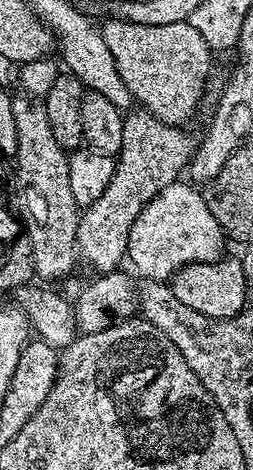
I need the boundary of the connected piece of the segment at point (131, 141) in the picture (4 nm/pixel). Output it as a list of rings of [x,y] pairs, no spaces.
[[[133,108],[124,115],[123,124],[123,144],[121,150],[115,155],[115,165],[111,184],[103,188],[103,196],[95,200],[95,204],[84,207],[80,211],[77,230],[76,257],[86,262],[91,269],[97,270],[98,275],[112,274],[118,269],[117,266],[126,257],[129,248],[129,233],[131,224],[143,212],[143,208],[156,196],[163,188],[167,188],[172,182],[178,181],[179,176],[186,173],[190,160],[193,158],[195,149],[195,138],[188,134],[188,129],[165,124],[155,115],[150,114],[144,108]]]

